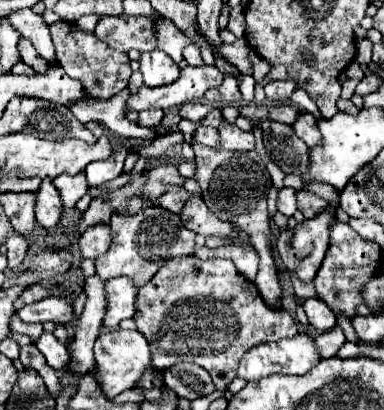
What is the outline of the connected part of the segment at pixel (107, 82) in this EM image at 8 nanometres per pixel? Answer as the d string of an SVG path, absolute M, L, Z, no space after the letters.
M64 20L54 22L50 26L50 34L52 34L54 48L56 48L58 64L64 68L64 72L70 78L82 82L82 88L90 98L108 100L126 88L128 78L132 74L132 68L130 68L130 60L124 52L110 50L104 42L94 40L92 32L82 32L76 24L64 22Z

